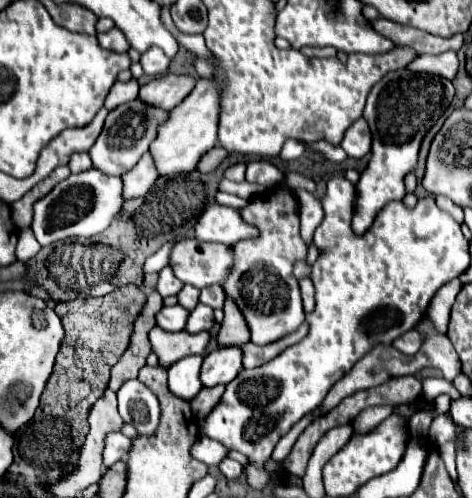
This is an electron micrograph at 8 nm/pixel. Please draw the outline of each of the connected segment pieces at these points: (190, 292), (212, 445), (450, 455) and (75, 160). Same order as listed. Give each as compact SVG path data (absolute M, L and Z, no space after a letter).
M184 285L182 291L178 293L178 301L180 301L182 307L194 309L194 307L198 305L198 301L200 301L198 295L200 295L200 289L196 289L196 287L192 287L192 285Z
M200 437L192 447L192 455L206 465L218 465L228 455L228 449L210 437Z
M448 442L446 445L440 445L440 447L438 447L438 453L440 453L440 457L442 457L442 461L444 461L450 477L456 481L456 463L454 463L454 459L456 459L456 449L454 449L452 442Z
M88 151L74 153L74 155L70 157L68 167L70 167L70 171L72 171L72 173L80 173L80 171L84 171L84 169L90 169L90 167L92 167L92 159L90 159Z

